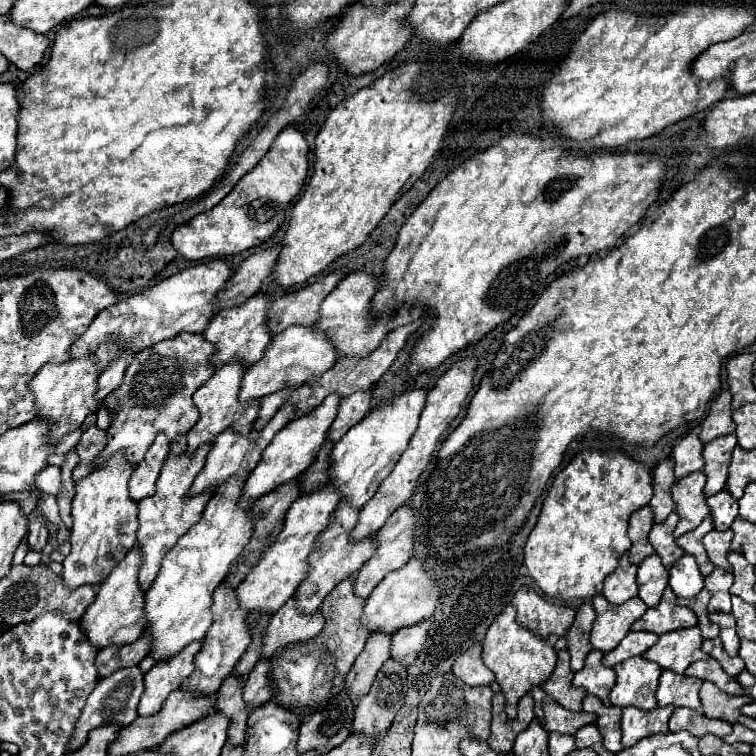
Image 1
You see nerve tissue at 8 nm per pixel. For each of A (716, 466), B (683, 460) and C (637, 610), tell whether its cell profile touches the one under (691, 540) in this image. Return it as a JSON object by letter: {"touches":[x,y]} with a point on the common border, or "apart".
{"A":"apart","B":"apart","C":"apart"}

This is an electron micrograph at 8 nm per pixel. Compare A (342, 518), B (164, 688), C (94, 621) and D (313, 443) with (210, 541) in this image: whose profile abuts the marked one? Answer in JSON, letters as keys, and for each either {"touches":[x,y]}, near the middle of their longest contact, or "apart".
{"A":"apart","B":{"touches":[178,652]},"C":{"touches":[144,614]},"D":{"touches":[241,495]}}

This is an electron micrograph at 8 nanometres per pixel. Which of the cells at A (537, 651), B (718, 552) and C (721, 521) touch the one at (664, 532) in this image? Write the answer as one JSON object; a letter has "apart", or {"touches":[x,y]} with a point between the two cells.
{"A":"apart","B":"apart","C":"apart"}

